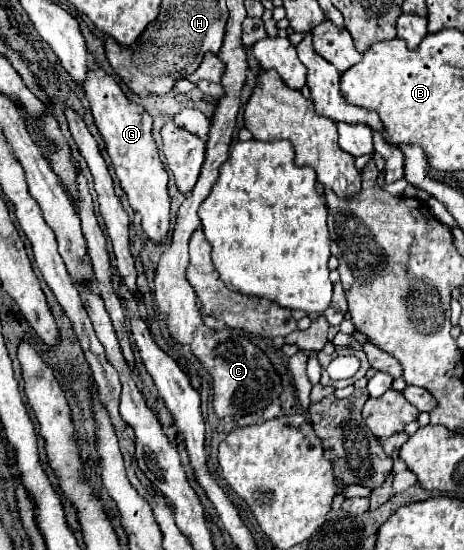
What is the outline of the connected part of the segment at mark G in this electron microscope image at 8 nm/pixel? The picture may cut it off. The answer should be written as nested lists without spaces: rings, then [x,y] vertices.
[[[98,65],[90,69],[86,81],[82,83],[86,99],[90,101],[90,109],[96,121],[98,131],[106,141],[106,151],[112,159],[116,177],[134,211],[142,215],[142,227],[146,235],[160,243],[170,225],[170,195],[168,195],[168,173],[162,167],[156,141],[152,137],[152,117],[144,111],[144,107],[132,103],[114,77],[104,73]]]

